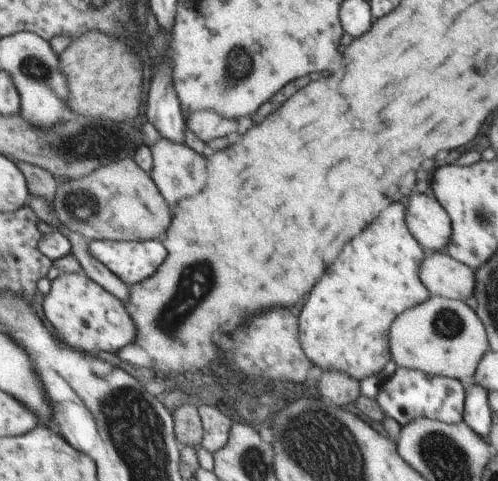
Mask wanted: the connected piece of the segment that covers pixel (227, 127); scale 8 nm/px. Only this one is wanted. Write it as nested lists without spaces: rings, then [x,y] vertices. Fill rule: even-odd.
[[[202,109],[189,116],[189,127],[206,144],[214,138],[222,138],[236,128],[236,122],[223,117],[212,109]]]

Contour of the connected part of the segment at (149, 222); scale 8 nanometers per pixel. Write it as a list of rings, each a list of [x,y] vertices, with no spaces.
[[[128,156],[99,166],[81,179],[60,182],[52,200],[59,222],[69,229],[81,232],[87,239],[110,239],[115,241],[147,241],[157,238],[172,222],[167,200],[152,180],[149,173],[144,172],[134,159]]]

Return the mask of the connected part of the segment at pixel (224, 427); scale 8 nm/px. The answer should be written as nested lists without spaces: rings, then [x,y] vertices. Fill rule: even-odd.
[[[200,405],[197,409],[203,424],[203,439],[200,446],[214,454],[228,442],[234,422],[222,413],[220,407]]]

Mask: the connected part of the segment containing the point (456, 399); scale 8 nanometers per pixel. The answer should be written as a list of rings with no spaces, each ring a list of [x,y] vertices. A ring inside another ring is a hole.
[[[398,367],[391,377],[380,380],[377,403],[386,417],[394,418],[402,427],[417,418],[431,418],[445,423],[463,420],[465,381],[440,375],[427,375],[418,369]]]

